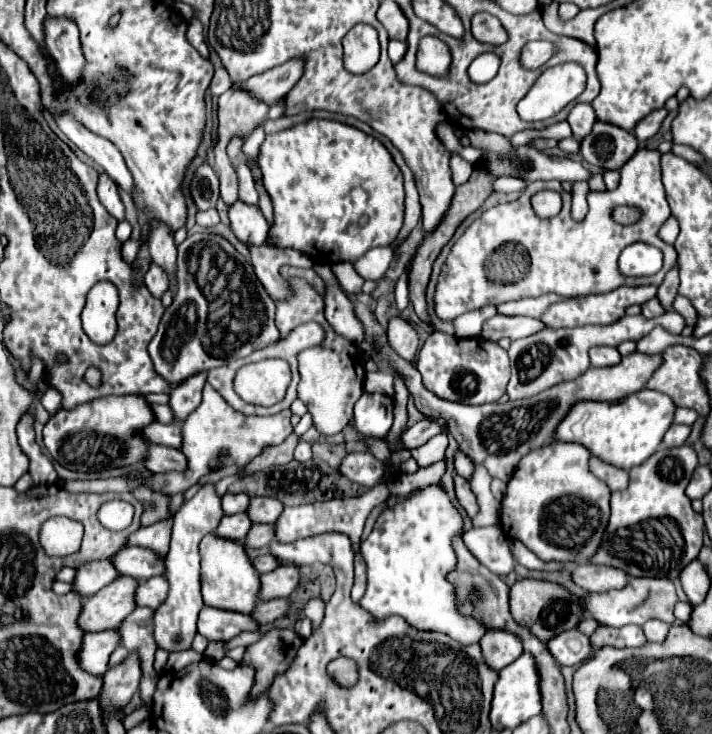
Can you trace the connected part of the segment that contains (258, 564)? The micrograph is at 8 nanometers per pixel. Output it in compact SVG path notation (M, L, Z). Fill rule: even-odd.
M260 555L256 559L252 559L254 567L258 573L268 573L268 571L274 571L278 567L278 561L274 555Z

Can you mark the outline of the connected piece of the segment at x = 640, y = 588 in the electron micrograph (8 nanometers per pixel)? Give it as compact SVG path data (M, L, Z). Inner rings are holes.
M634 577L630 583L618 591L606 591L606 593L590 593L580 599L582 607L586 607L586 613L590 613L600 625L610 627L624 627L624 625L644 625L650 619L662 619L668 625L672 625L674 619L674 607L678 603L678 595L674 589L672 579L658 579L658 577Z

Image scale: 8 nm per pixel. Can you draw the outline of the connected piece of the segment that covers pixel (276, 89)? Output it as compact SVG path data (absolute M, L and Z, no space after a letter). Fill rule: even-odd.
M292 59L266 73L260 73L246 81L234 83L232 87L242 87L242 89L250 91L250 95L258 95L258 99L262 99L262 103L266 103L270 107L276 101L280 101L294 87L294 83L300 79L302 71L304 71L304 65L298 59Z

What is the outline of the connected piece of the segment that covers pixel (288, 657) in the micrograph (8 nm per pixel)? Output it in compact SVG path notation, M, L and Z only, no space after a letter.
M286 627L270 629L260 641L246 647L246 655L238 661L238 665L254 665L256 675L250 699L254 699L254 695L262 695L262 691L266 691L274 681L274 675L286 673L290 669L300 645L302 639L296 635L296 631Z

